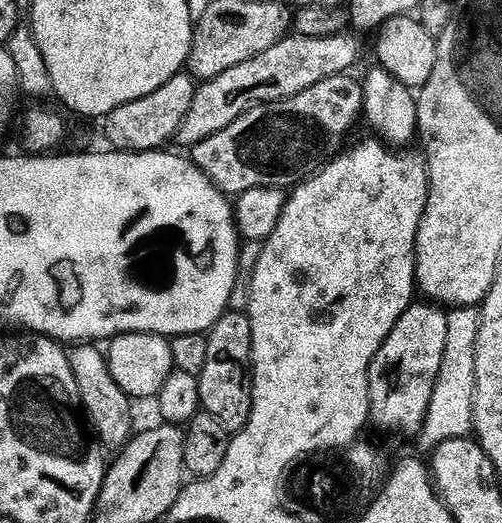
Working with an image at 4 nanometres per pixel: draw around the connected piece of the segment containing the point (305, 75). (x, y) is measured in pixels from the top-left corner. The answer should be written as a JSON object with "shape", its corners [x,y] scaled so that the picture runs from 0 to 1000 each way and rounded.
{"shape":[[[707,61],[645,73],[598,65],[568,69],[544,84],[536,99],[520,99],[520,107],[504,107],[504,115],[488,115],[488,122],[456,130],[440,138],[440,145],[410,151],[390,170],[384,199],[376,199],[376,214],[369,214],[353,272],[371,283],[384,283],[400,268],[456,245],[456,237],[504,207],[566,195],[572,187],[608,176],[608,168],[624,168],[624,161],[689,143],[705,130],[723,96],[723,80],[713,71],[721,73]]]}

